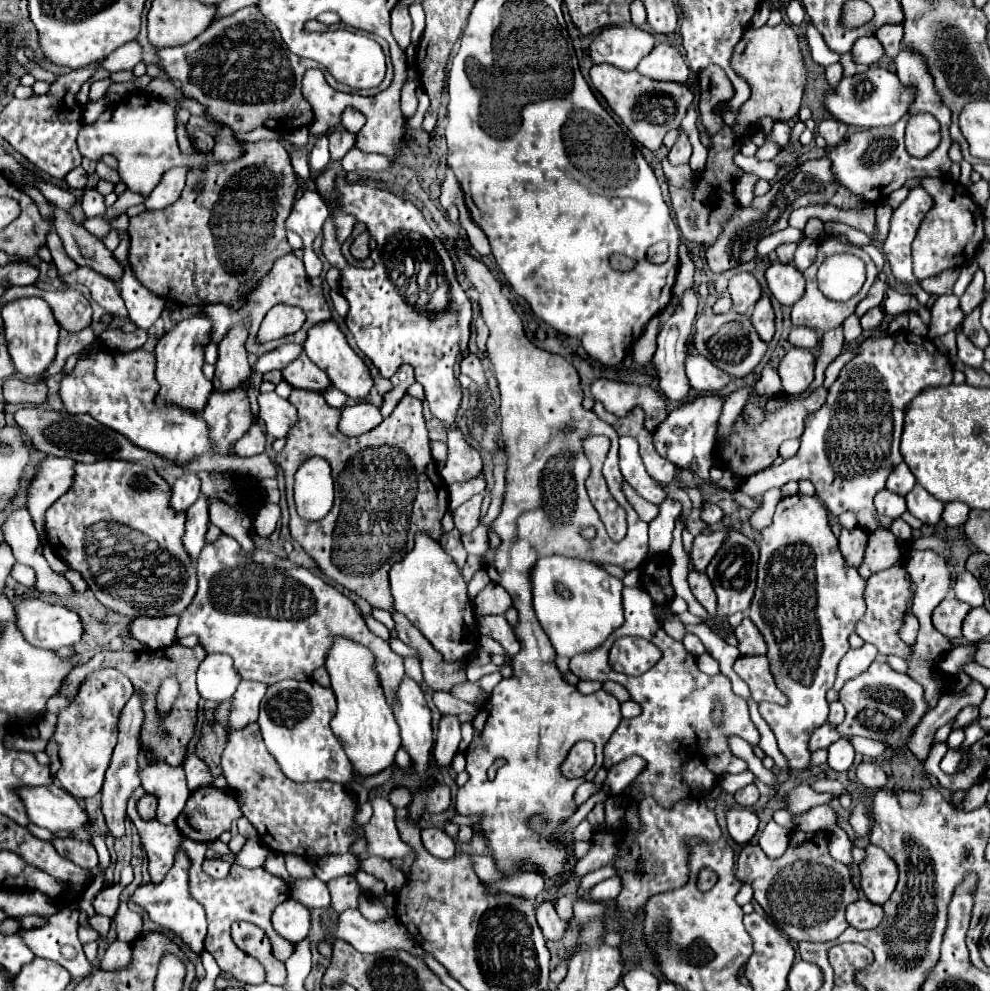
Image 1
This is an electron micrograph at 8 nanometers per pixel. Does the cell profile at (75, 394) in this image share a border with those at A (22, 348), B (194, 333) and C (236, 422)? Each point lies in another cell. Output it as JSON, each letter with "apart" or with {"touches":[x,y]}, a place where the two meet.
{"A":"apart","B":{"touches":[159,388]},"C":{"touches":[207,430]}}

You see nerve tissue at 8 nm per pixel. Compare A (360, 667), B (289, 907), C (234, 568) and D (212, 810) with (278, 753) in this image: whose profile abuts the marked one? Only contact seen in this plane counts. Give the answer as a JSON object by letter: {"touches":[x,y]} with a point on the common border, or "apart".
{"A":{"touches":[337,736]},"B":"apart","C":{"touches":[290,678]},"D":"apart"}

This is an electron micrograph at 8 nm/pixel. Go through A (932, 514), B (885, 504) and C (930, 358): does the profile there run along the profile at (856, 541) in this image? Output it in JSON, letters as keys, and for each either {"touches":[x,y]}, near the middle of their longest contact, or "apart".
{"A":"apart","B":"apart","C":{"touches":[863,528]}}

